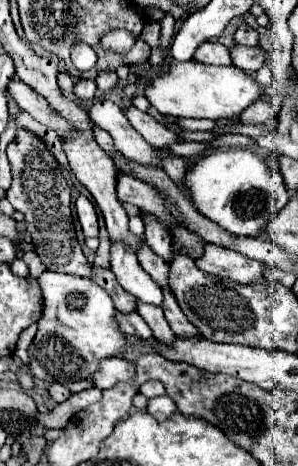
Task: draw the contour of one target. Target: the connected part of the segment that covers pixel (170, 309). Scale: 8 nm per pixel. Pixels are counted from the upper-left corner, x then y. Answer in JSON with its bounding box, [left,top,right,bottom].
[164,294,202,338]

